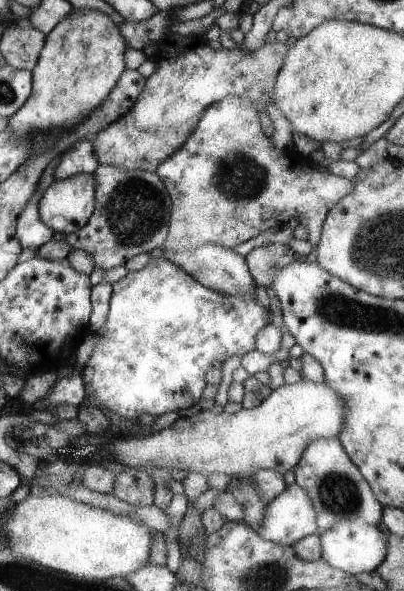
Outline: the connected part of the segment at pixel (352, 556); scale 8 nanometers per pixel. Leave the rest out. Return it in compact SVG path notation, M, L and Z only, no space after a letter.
M361 518L340 519L319 535L320 558L331 567L351 575L362 571L373 571L386 557L386 535L375 525L365 523Z

